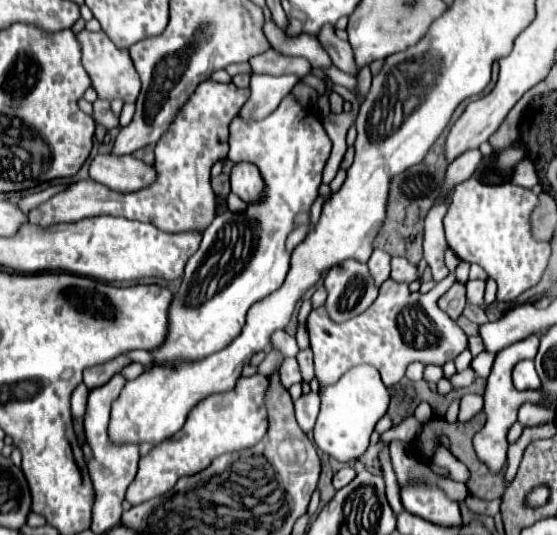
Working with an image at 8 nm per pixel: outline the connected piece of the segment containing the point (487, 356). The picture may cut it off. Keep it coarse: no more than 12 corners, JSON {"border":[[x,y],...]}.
{"border":[[481,352],[473,358],[471,368],[477,376],[489,374],[495,354]]}

